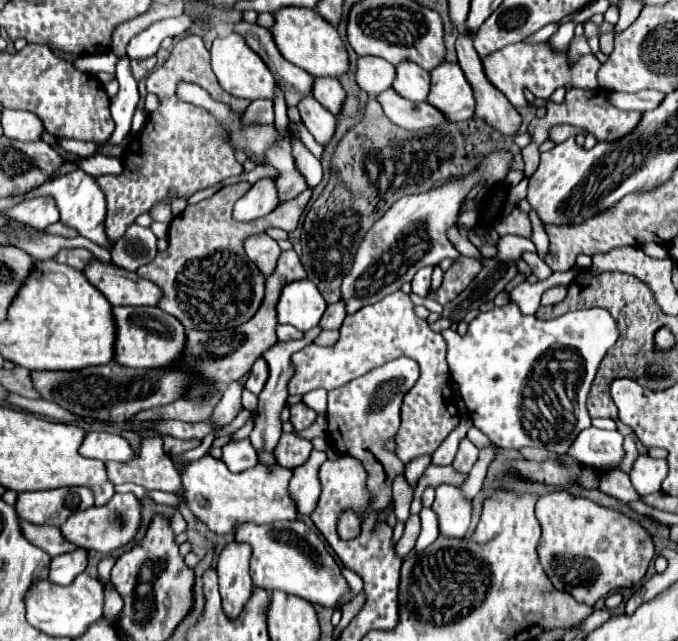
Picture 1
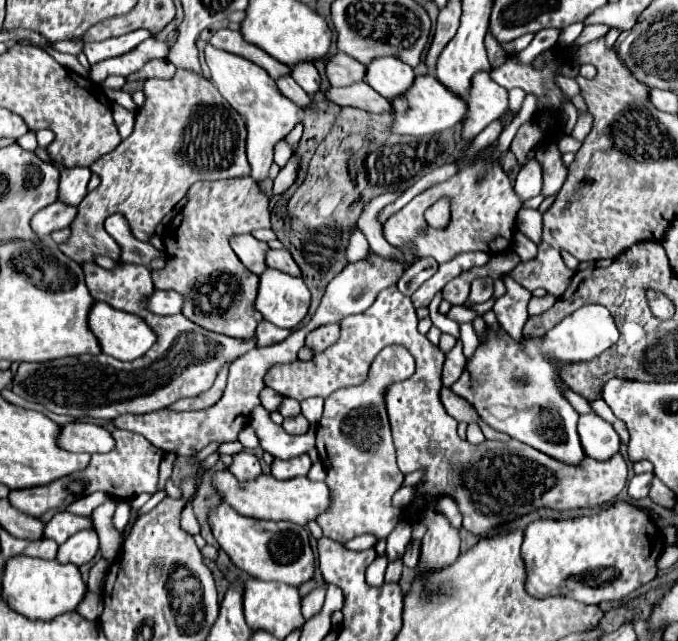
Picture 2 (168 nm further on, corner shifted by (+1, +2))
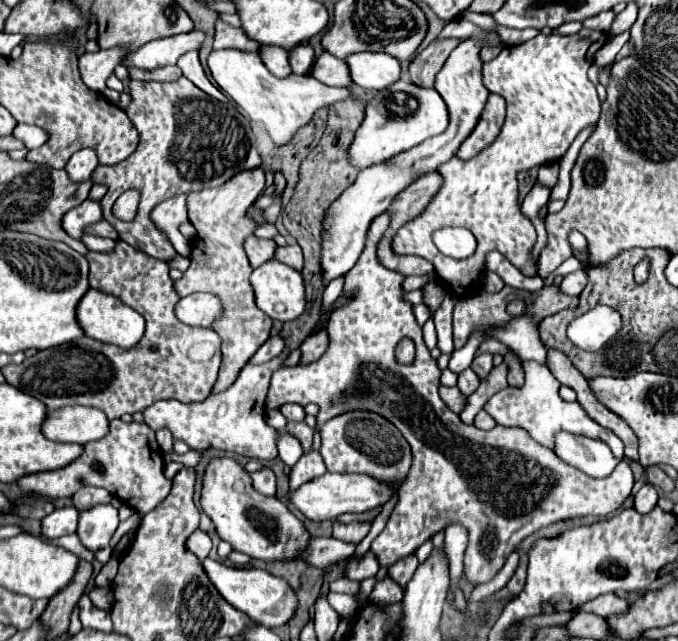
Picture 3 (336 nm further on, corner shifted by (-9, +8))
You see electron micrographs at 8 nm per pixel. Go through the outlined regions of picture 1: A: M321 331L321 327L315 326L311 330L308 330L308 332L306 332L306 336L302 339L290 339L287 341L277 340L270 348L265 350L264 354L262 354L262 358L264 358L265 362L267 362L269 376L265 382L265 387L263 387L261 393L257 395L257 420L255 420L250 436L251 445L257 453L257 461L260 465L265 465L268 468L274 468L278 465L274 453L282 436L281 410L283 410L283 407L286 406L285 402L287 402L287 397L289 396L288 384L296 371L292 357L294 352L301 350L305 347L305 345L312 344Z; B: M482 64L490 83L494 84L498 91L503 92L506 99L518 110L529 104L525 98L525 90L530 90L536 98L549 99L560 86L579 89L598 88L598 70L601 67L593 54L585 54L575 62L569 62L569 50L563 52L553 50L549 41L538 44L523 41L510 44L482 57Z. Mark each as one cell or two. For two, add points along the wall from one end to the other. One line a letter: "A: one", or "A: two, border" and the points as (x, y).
A: one
B: one

